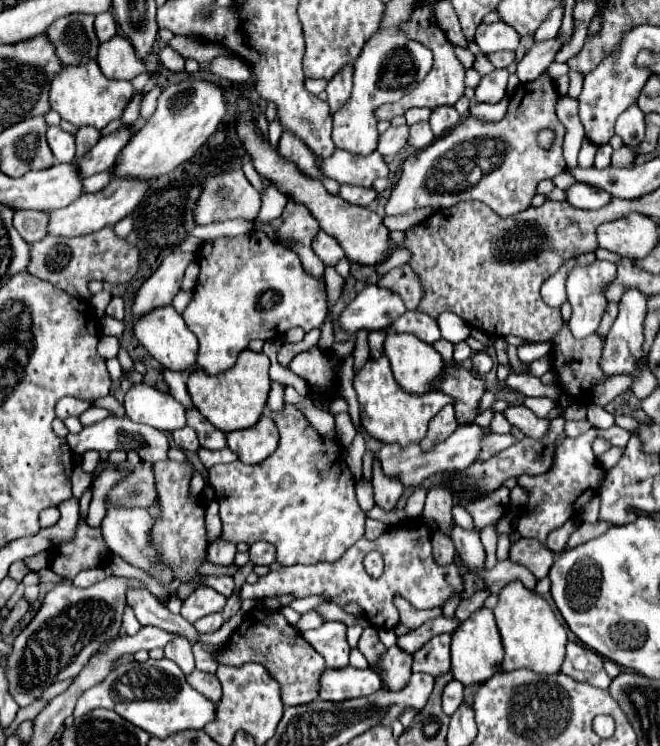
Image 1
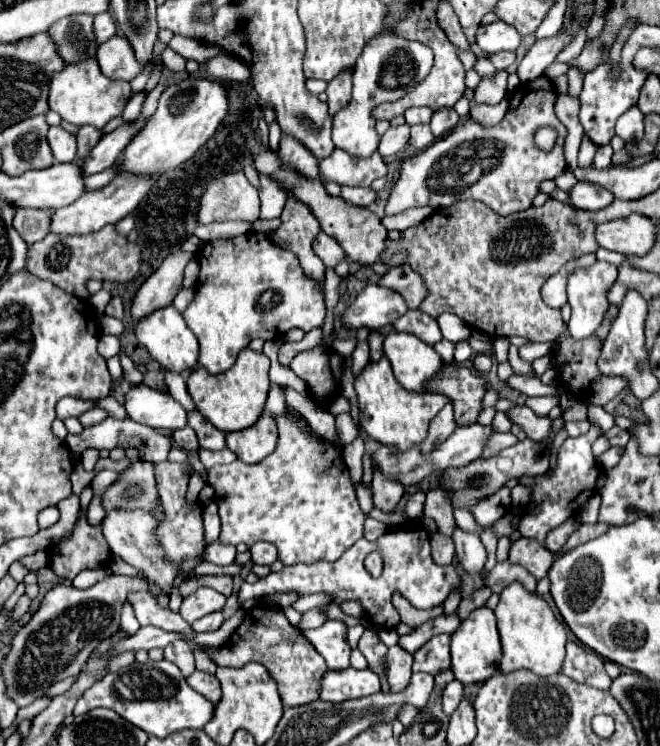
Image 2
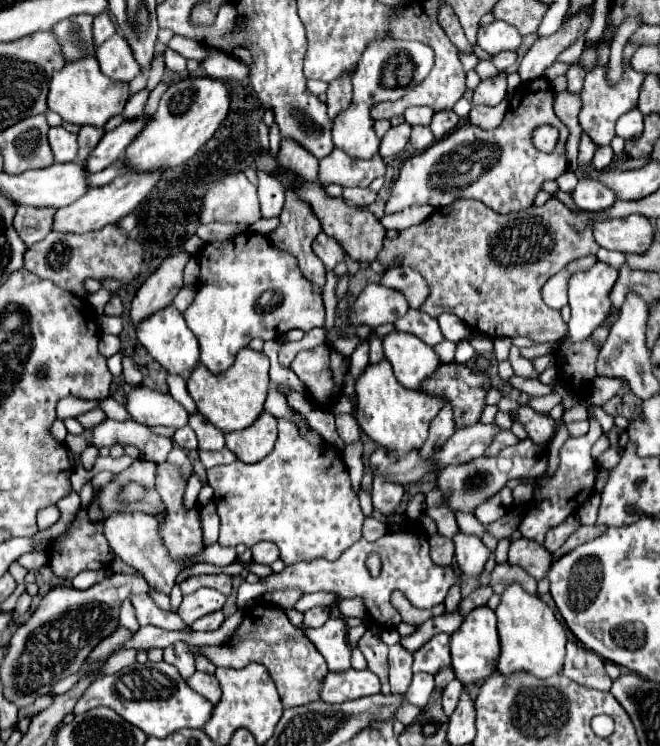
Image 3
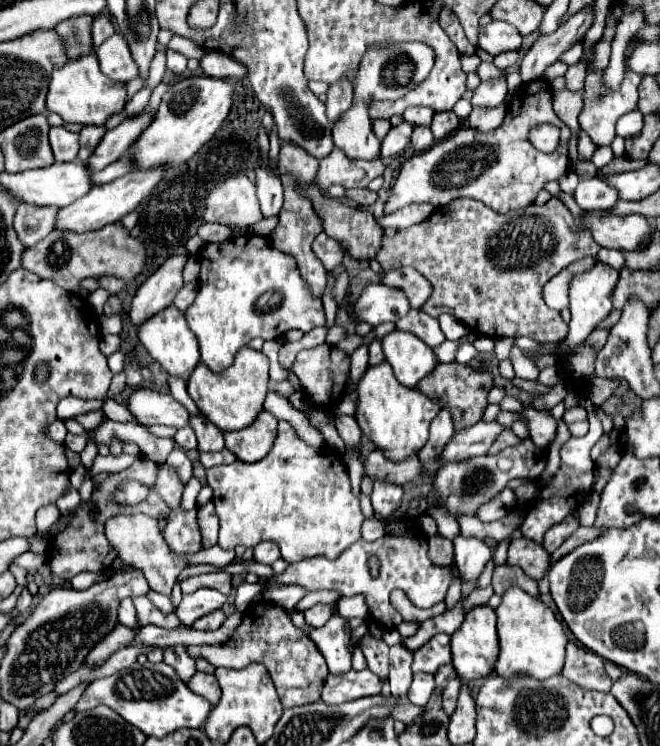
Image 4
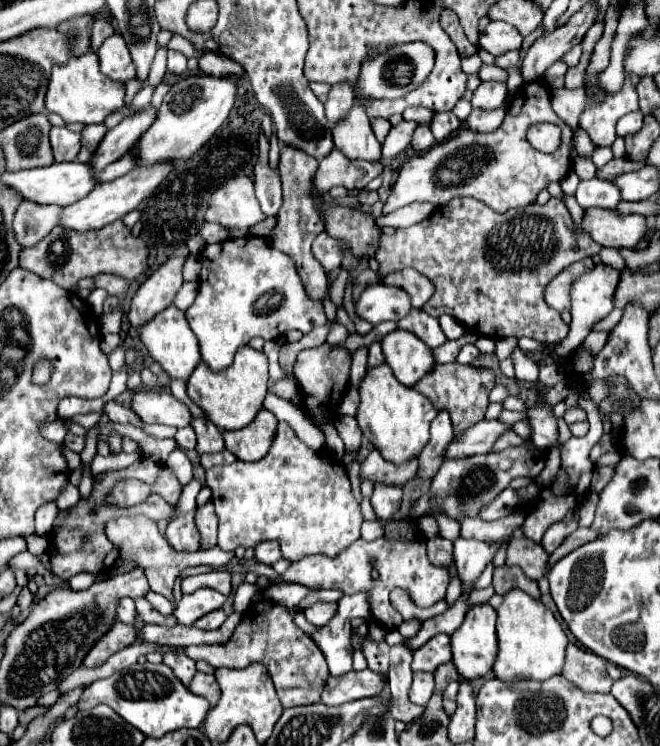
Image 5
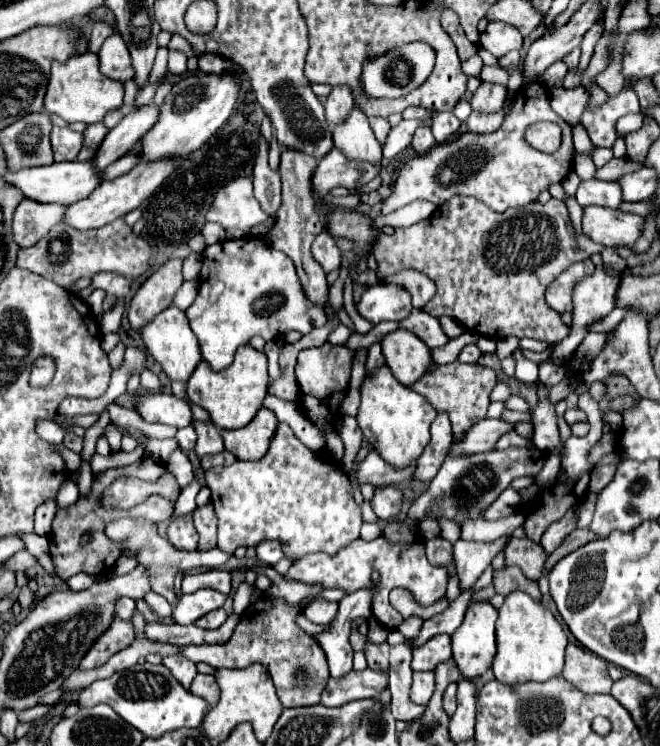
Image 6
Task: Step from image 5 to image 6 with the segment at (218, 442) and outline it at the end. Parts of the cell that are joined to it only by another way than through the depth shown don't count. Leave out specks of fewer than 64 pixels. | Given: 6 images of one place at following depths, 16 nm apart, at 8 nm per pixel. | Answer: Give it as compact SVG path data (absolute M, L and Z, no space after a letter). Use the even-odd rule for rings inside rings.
M194 422L194 428L196 428L196 434L198 434L198 442L196 442L196 456L202 458L206 454L218 454L224 450L224 444L220 440L220 434L218 434L218 428L214 424L200 424L200 422Z

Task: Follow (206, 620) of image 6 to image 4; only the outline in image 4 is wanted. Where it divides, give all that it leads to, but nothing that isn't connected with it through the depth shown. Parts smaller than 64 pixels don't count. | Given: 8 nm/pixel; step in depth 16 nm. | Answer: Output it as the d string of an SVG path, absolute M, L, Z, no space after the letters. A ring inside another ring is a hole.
M216 610L216 612L206 614L206 616L202 616L200 620L196 620L194 626L200 628L200 630L216 630L224 620L226 620L226 614L224 614L222 610Z

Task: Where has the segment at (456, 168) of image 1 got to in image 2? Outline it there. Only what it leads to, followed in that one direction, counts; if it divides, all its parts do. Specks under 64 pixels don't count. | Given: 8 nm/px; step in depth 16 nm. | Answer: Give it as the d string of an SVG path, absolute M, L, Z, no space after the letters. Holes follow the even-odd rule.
M540 76L532 82L520 84L520 90L510 98L510 108L498 126L482 128L480 124L474 124L470 118L462 120L454 132L444 136L444 140L436 140L432 144L432 148L418 152L416 156L408 158L402 164L400 178L392 186L390 198L386 202L386 214L398 214L406 208L428 206L428 204L432 208L446 208L448 204L454 204L454 200L462 200L462 198L480 200L500 216L508 216L508 212L520 212L524 208L530 208L534 196L540 190L540 184L544 180L554 180L564 170L568 170L568 164L564 158L564 140L566 140L568 130L554 114L554 100L556 100L556 92L552 88L552 82L546 76ZM542 126L552 126L556 130L560 128L558 140L556 140L556 146L552 152L542 152L532 142L532 132Z

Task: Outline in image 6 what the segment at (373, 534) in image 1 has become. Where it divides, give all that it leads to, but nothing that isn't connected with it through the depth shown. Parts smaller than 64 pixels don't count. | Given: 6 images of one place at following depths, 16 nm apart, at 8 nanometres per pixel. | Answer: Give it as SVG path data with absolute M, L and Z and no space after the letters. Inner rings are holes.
M364 522L363 523L361 527L361 531L360 531L360 538L362 538L365 541L371 541L381 535L382 535L382 531L379 528L379 525L377 522L374 522L374 523Z

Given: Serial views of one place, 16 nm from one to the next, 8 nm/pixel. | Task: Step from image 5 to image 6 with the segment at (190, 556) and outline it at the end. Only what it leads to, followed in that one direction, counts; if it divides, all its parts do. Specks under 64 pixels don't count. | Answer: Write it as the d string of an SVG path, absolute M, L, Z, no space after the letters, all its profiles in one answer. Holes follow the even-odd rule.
M120 518L120 520L108 522L106 528L104 528L104 534L106 534L110 540L124 542L124 546L126 546L124 552L138 550L138 562L144 564L144 566L148 566L150 572L152 572L152 590L158 592L160 596L164 596L172 606L178 602L174 590L174 574L176 574L178 570L191 569L200 566L212 569L219 568L232 556L231 554L222 552L218 547L206 552L176 550L166 538L162 538L162 536L158 534L158 530L154 528L154 524L148 524L148 522L144 522L144 520Z

